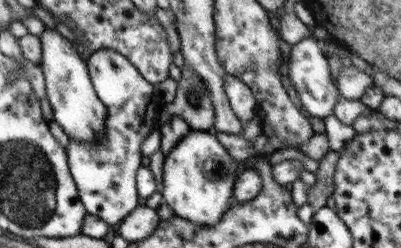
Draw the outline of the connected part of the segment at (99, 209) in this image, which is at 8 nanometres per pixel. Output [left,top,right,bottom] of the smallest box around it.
[66,49,163,226]

